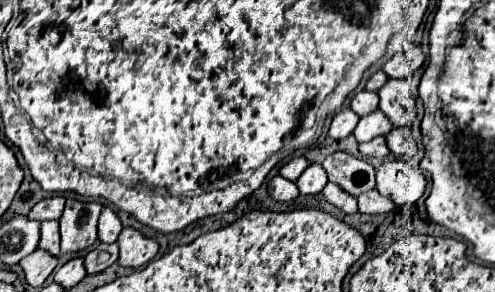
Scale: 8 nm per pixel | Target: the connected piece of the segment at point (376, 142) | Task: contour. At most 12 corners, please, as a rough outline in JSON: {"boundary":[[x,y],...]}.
{"boundary":[[384,136],[360,144],[362,156],[386,158],[390,154]]}

